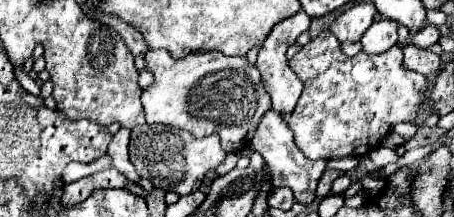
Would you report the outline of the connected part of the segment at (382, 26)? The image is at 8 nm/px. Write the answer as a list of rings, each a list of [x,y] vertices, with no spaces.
[[[375,21],[361,37],[365,53],[383,53],[397,43],[397,23],[395,21]]]

